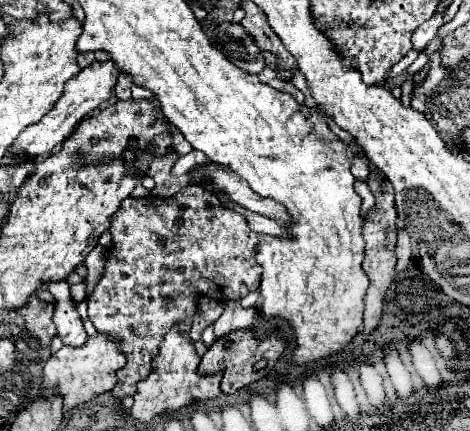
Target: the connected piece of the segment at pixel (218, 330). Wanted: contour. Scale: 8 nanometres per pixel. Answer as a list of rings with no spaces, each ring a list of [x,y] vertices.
[[[234,299],[234,301],[224,301],[224,311],[220,315],[220,319],[214,323],[214,333],[216,337],[222,337],[230,331],[236,331],[236,329],[246,329],[254,323],[256,319],[256,311],[254,307],[250,309],[244,309],[240,305],[240,299]]]

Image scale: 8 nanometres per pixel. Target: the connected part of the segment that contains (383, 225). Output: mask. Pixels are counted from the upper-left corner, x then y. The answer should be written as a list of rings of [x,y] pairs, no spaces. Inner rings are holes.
[[[368,175],[368,187],[370,191],[374,193],[376,197],[376,205],[372,207],[372,211],[362,217],[362,237],[364,237],[364,243],[366,243],[366,249],[364,249],[364,271],[370,279],[370,287],[368,287],[368,293],[364,297],[364,305],[366,305],[366,311],[364,311],[364,333],[370,333],[380,317],[382,317],[382,307],[384,307],[384,293],[388,291],[392,279],[396,277],[396,257],[394,257],[394,249],[396,249],[396,207],[394,207],[394,191],[392,191],[392,185],[388,179],[380,179],[380,175]]]

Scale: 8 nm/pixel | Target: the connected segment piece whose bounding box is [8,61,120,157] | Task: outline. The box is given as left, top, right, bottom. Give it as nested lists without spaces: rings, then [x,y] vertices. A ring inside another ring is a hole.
[[[112,61],[92,63],[84,69],[80,69],[80,75],[76,75],[76,79],[70,79],[68,85],[64,85],[64,95],[56,101],[56,107],[52,107],[52,111],[48,111],[44,115],[44,119],[40,119],[40,123],[28,125],[18,135],[16,143],[12,143],[8,147],[8,151],[28,151],[28,155],[32,155],[32,157],[48,157],[50,153],[54,153],[60,147],[60,143],[72,135],[74,127],[80,123],[82,117],[86,117],[88,113],[92,113],[94,109],[98,109],[100,105],[104,105],[110,99],[118,73],[120,73],[120,69]]]

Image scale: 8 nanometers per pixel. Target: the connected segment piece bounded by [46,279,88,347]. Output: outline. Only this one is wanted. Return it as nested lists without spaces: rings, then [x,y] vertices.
[[[68,279],[46,283],[46,289],[54,297],[52,321],[56,325],[56,331],[60,335],[62,343],[64,345],[74,345],[74,347],[82,345],[88,339],[88,335],[86,335],[86,331],[82,327],[82,319],[76,311],[76,301],[70,295]]]

